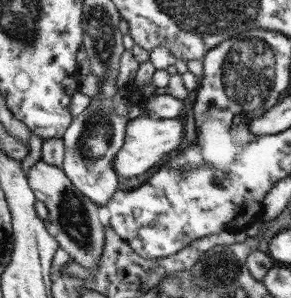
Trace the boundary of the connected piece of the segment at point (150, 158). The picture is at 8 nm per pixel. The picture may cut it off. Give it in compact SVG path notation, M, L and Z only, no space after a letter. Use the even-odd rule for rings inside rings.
M139 117L129 121L126 139L123 147L119 150L115 159L116 170L121 177L133 177L133 175L143 175L151 167L155 167L163 157L169 153L177 151L181 143L185 143L186 122L179 118L149 118Z

